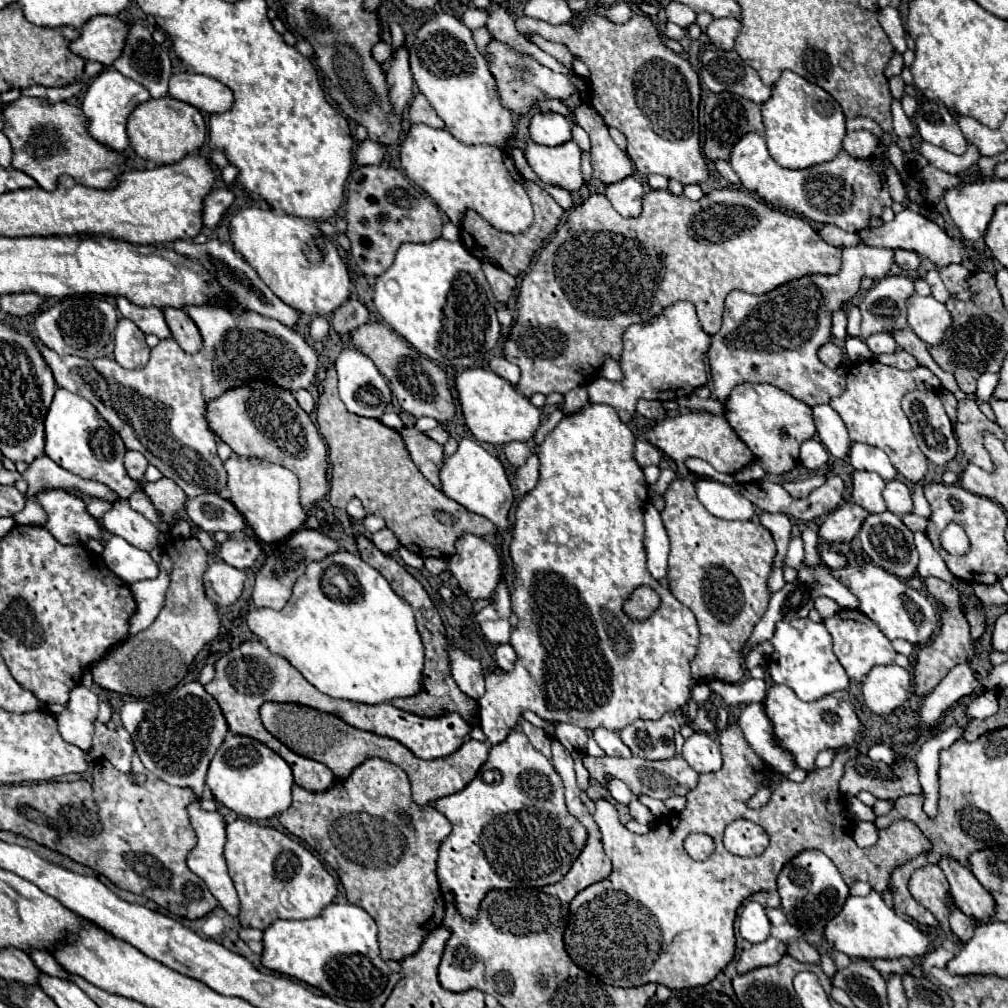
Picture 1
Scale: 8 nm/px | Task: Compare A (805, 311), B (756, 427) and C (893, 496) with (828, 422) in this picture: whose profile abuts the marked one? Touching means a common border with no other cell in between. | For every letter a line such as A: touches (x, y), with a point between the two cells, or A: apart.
A: touches (820, 403)
B: touches (813, 422)
C: apart

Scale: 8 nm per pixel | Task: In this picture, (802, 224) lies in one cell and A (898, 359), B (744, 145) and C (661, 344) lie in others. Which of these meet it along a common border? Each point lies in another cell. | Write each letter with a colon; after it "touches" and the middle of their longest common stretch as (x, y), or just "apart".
A: apart
B: touches (778, 207)
C: touches (658, 314)

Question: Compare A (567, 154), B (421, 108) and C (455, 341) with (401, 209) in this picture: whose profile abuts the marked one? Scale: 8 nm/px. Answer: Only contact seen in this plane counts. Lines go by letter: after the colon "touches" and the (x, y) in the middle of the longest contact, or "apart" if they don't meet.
A: apart
B: apart
C: touches (398, 248)

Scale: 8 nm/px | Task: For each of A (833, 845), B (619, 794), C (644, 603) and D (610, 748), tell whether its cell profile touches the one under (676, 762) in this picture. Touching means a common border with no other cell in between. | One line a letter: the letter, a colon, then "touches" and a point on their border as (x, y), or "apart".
A: touches (695, 785)
B: touches (620, 781)
C: apart
D: touches (617, 756)

